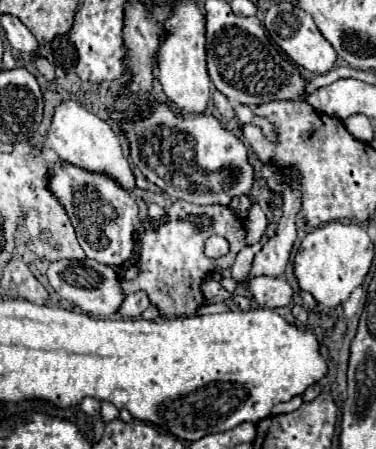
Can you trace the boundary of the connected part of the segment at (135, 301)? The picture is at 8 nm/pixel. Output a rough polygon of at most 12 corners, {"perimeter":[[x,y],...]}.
{"perimeter":[[130,293],[118,313],[122,317],[140,317],[148,309],[146,293]]}

